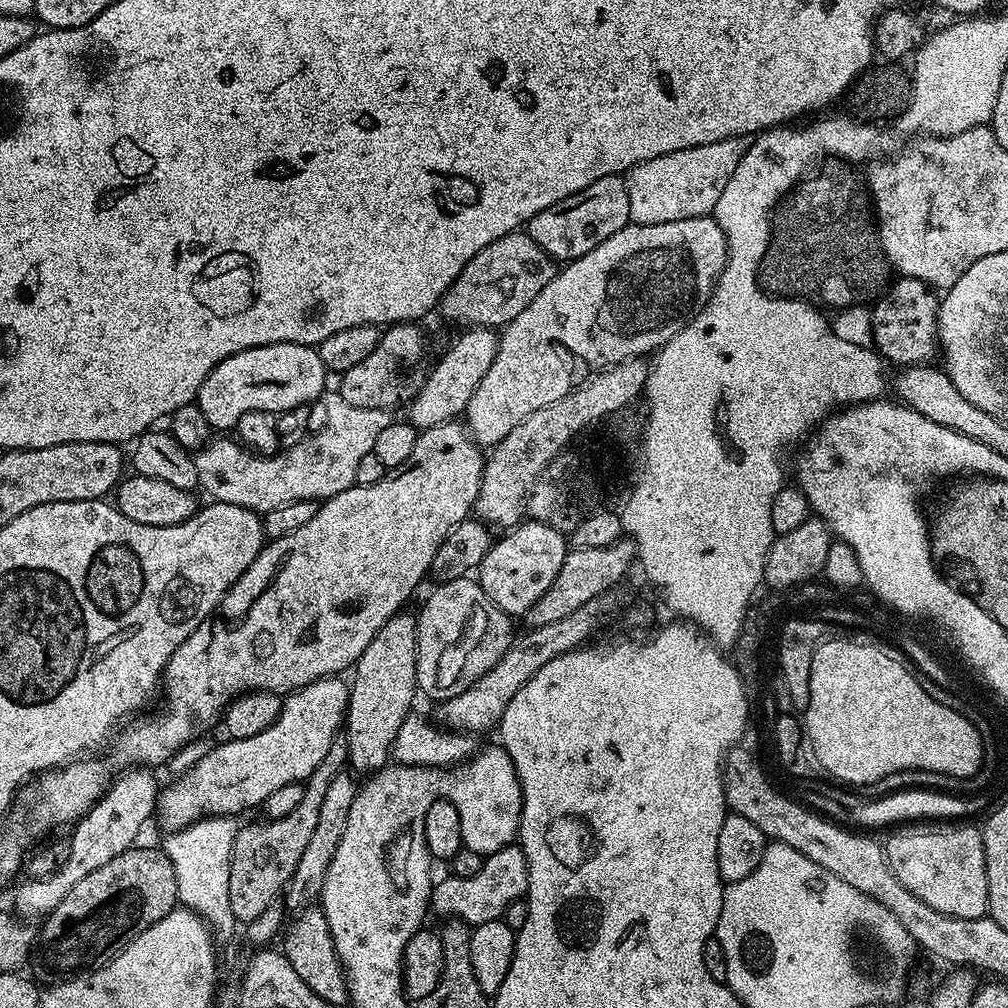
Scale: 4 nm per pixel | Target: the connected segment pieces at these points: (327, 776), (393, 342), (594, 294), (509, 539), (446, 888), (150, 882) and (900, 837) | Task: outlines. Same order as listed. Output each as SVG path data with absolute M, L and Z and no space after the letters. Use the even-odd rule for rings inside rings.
M342 734L336 735L330 742L330 754L322 758L322 763L304 784L302 802L286 814L286 818L277 820L265 819L264 824L248 824L239 829L236 839L232 841L232 857L230 858L230 910L241 925L248 924L262 910L281 899L288 887L294 870L298 866L298 858L302 858L302 850L310 843L314 834L314 826L318 826L318 810L322 810L322 794L326 794L326 786L334 782L341 771L340 767L348 764L348 743Z
M416 322L393 324L383 329L374 354L369 354L358 366L339 377L338 395L349 409L386 408L395 409L399 400L411 401L420 385L424 383L425 373L416 372L420 359L424 356L424 332Z
M706 215L698 218L682 218L678 222L658 222L657 224L629 222L625 228L618 230L618 234L610 234L610 238L606 238L606 242L594 246L594 250L590 250L590 254L582 254L582 258L567 261L557 271L556 276L550 278L550 282L546 282L546 286L542 286L538 298L534 298L534 302L530 302L530 306L526 306L526 310L522 310L522 314L518 314L518 318L505 324L499 333L494 360L490 362L490 368L486 370L482 382L478 382L478 390L474 390L474 394L470 394L470 402L462 413L469 436L481 446L491 446L502 442L502 438L506 438L506 434L510 434L510 430L514 430L514 426L518 426L518 422L522 422L522 418L530 418L530 414L534 414L534 410L542 410L542 406L550 406L550 402L558 402L558 398L571 392L574 380L568 377L568 352L572 356L577 356L582 363L593 364L593 369L600 370L605 366L623 364L625 360L647 357L647 352L652 354L663 348L664 344L670 342L670 338L674 338L674 334L678 334L678 330L682 330L688 323L694 312L692 303L697 300L697 305L702 306L708 301L727 257L728 247L724 241L722 230L716 225L715 219L711 215Z
M525 519L515 528L505 531L504 536L495 541L488 553L482 558L478 569L480 589L509 617L523 617L550 590L550 582L558 578L562 562L566 558L570 544L565 533L546 525L542 521ZM480 575L480 576L479 576Z
M519 846L498 850L483 861L480 872L470 877L453 874L446 876L441 884L439 881L432 889L431 911L443 918L455 918L469 926L501 919L506 909L528 891L528 863L524 849Z
M140 847L128 848L118 854L118 858L110 858L106 866L98 866L94 874L86 874L86 878L82 878L82 882L78 882L78 886L74 886L74 890L70 890L62 902L58 902L55 910L48 913L43 921L44 929L41 927L38 932L38 955L30 964L31 975L41 985L51 986L65 979L66 974L83 974L101 964L107 964L134 937L154 926L154 922L169 916L172 909L177 907L178 882L170 858L159 847Z
M908 822L897 827L884 844L892 873L938 914L982 918L988 910L984 833L972 822Z

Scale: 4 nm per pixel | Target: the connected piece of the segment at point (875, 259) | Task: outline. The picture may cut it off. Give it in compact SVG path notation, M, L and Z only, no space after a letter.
M828 162L824 166L825 168L813 180L805 178L791 192L785 192L780 203L777 204L776 211L772 213L772 239L768 241L766 254L760 259L760 265L756 268L756 280L769 296L783 296L790 300L807 300L809 304L819 306L824 310L829 310L828 308L839 310L864 306L869 302L875 301L885 291L886 285L890 280L890 277L888 277L890 265L884 256L884 252L880 249L878 229L874 223L874 205L870 199L870 193L865 181L861 177L859 180L856 177L855 170L852 169L855 167L849 166L844 162Z

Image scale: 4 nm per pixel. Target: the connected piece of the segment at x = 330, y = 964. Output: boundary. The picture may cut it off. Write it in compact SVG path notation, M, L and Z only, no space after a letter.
M309 906L299 913L296 921L287 925L283 933L282 951L284 956L294 966L298 978L318 994L318 998L325 1000L329 1006L349 1003L348 978L344 974L344 967L340 964L338 950L334 950L334 938L330 934L330 926L326 922L326 914L319 906Z

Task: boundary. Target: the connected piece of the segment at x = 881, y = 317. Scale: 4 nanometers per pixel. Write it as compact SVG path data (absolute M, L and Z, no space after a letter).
M909 276L897 279L897 281L897 284L889 283L883 295L871 305L872 344L875 351L879 352L889 365L928 364L931 356L935 357L938 352L937 293L921 280L915 280Z

